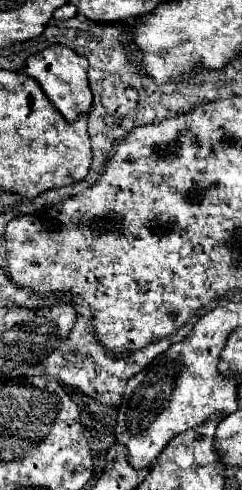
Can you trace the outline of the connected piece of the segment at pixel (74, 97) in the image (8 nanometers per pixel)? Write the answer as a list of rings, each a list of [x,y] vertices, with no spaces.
[[[52,44],[44,48],[42,52],[36,52],[24,64],[24,74],[36,78],[42,84],[42,90],[46,92],[46,96],[54,102],[54,106],[62,112],[62,116],[68,122],[74,122],[80,112],[90,110],[92,92],[88,88],[86,70],[88,70],[88,60],[84,56],[78,56],[74,50],[62,44]]]

